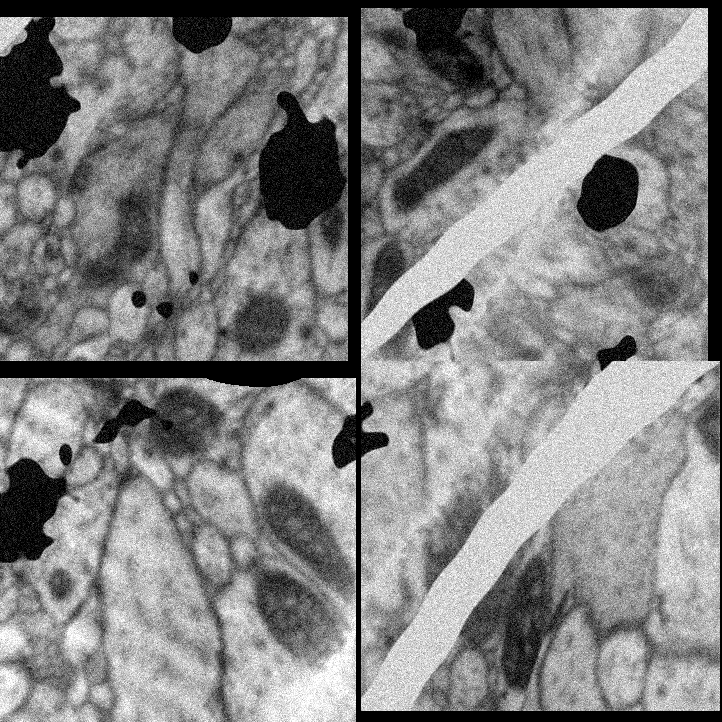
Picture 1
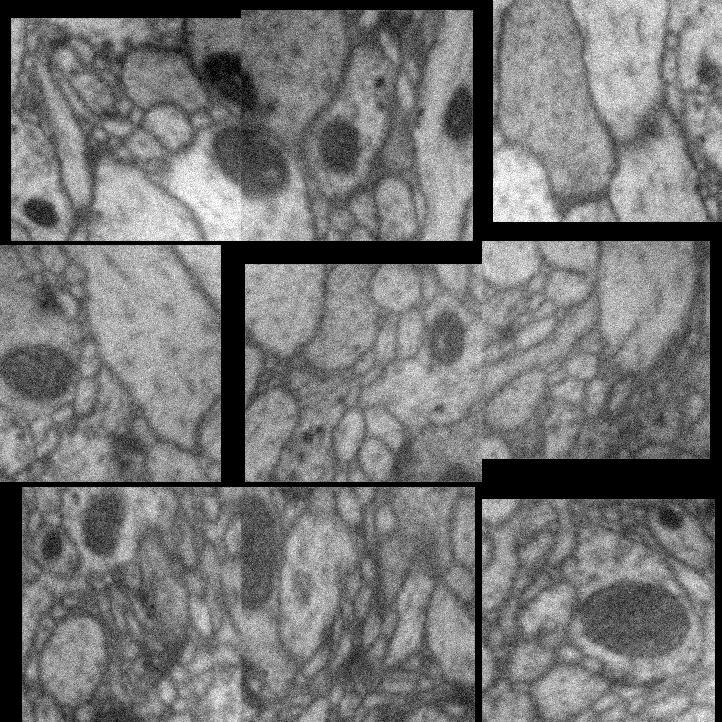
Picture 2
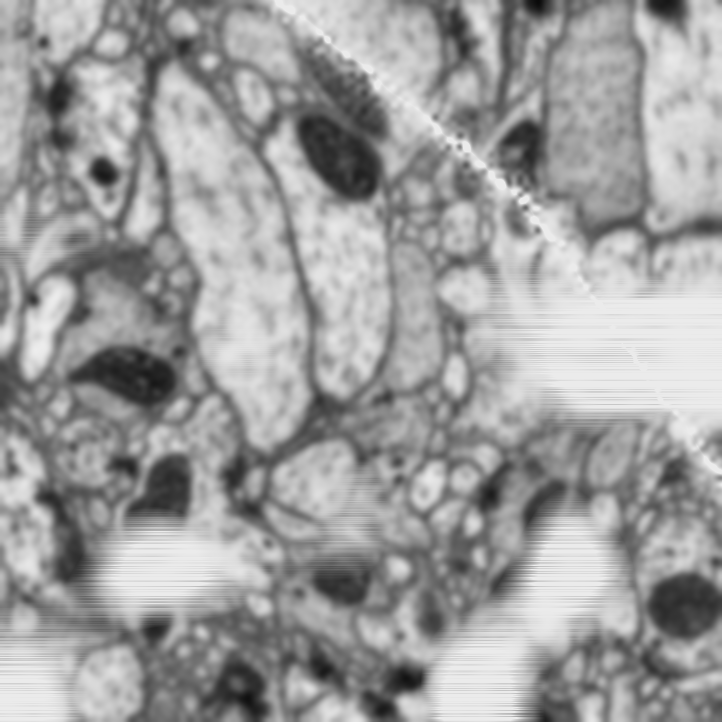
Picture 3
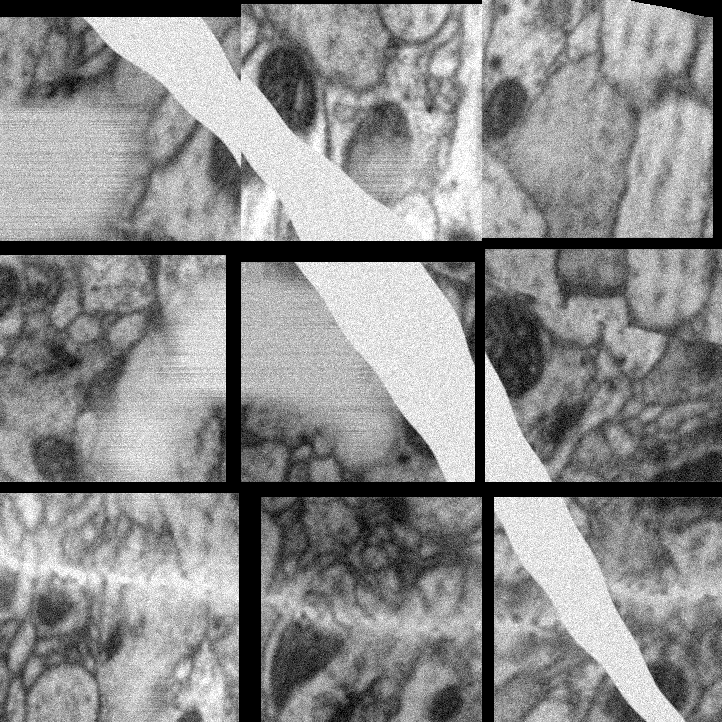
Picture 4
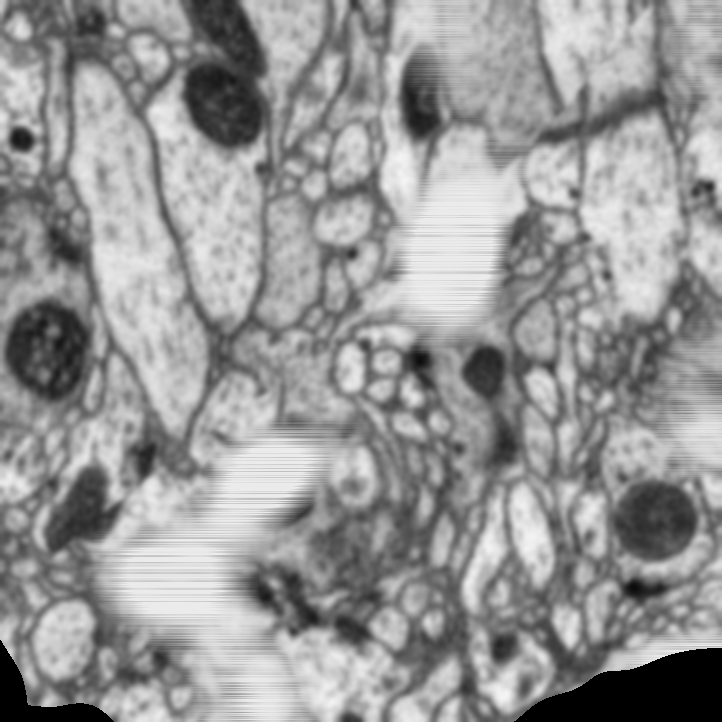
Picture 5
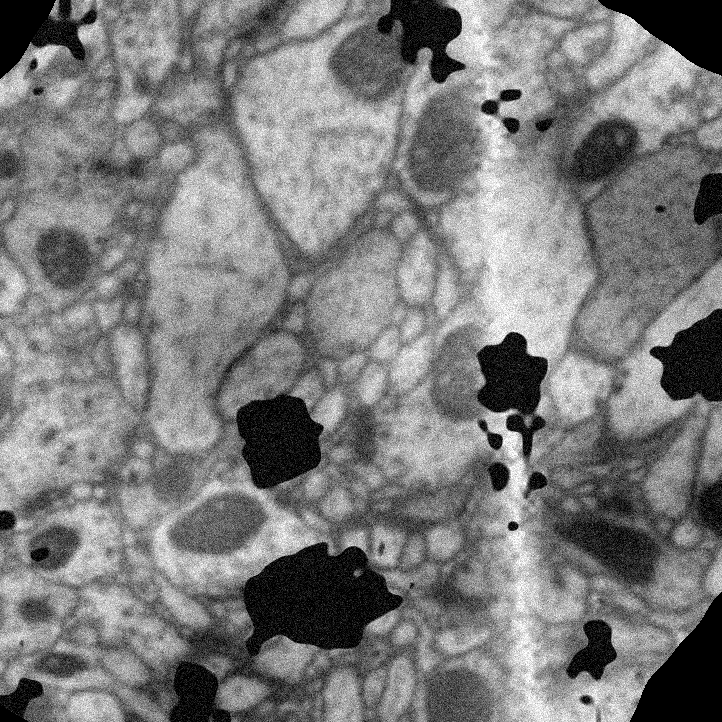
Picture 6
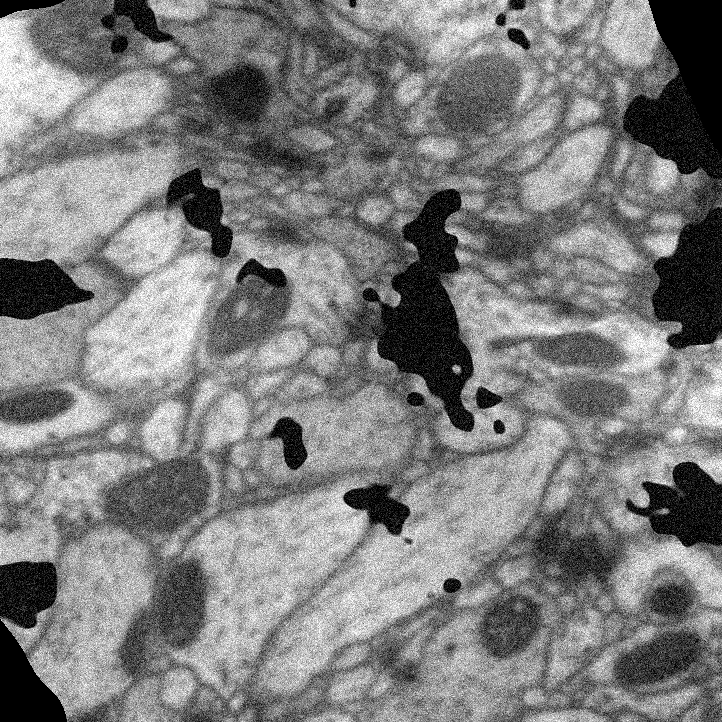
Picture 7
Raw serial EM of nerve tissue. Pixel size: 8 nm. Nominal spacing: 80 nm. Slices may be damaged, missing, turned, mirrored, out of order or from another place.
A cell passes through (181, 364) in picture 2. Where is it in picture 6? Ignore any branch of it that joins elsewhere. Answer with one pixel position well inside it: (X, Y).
(205, 325)

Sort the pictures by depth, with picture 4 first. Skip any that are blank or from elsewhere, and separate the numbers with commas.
4, 6, 7, 2, 5, 3, 1

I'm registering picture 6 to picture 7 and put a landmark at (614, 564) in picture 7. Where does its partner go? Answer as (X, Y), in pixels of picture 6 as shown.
(33, 363)

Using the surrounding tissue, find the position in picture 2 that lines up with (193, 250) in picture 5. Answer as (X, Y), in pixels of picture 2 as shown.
(252, 310)

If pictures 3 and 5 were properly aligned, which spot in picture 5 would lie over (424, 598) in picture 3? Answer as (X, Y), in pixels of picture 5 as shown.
(383, 486)

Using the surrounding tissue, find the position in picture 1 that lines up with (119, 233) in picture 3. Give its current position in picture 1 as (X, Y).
(61, 644)

